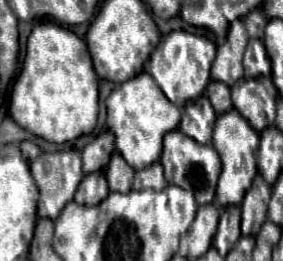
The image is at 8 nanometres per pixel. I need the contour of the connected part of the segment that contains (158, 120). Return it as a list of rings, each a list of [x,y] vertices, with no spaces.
[[[138,74],[112,90],[106,98],[108,128],[116,136],[116,150],[128,162],[130,168],[142,170],[160,160],[162,138],[166,132],[176,130],[180,124],[180,112],[163,94],[150,74]]]

